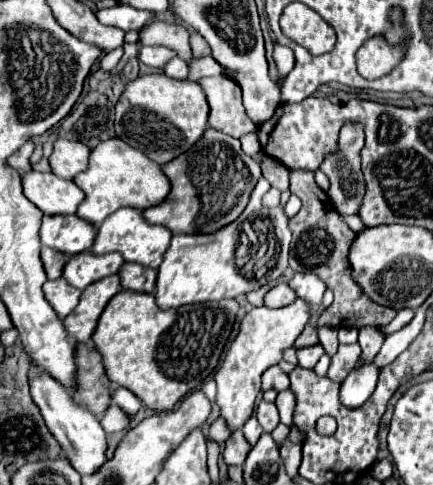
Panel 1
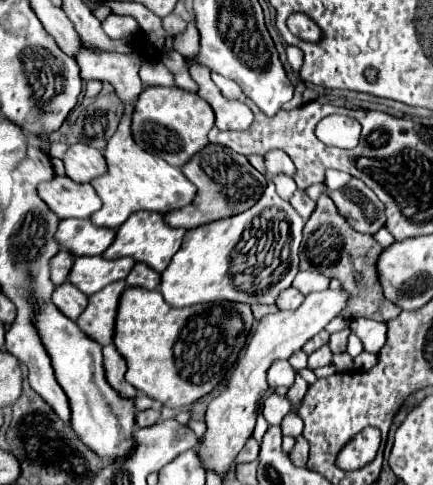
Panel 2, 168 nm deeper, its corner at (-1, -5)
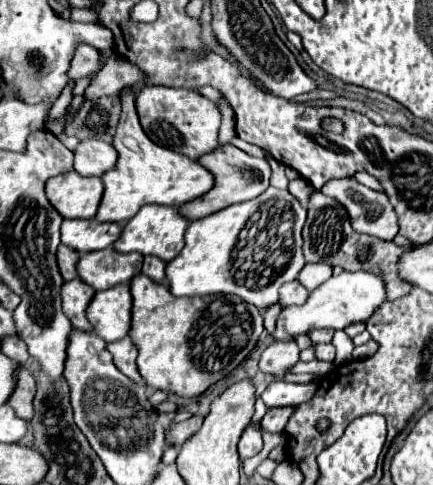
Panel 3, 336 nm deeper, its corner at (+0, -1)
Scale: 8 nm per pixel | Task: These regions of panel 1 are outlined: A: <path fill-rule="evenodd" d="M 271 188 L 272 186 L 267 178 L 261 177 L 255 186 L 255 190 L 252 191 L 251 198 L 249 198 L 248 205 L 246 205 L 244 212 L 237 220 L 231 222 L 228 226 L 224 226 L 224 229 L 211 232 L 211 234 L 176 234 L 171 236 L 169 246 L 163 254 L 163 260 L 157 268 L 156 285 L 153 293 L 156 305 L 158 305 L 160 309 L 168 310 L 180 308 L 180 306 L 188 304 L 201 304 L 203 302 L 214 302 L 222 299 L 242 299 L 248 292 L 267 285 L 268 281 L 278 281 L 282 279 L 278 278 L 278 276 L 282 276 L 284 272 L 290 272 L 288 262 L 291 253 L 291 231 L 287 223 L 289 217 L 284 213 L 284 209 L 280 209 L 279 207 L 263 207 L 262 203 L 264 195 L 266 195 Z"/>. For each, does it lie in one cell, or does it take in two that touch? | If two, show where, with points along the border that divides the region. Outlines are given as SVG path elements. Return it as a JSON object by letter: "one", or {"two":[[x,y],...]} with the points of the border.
{"A":"one"}

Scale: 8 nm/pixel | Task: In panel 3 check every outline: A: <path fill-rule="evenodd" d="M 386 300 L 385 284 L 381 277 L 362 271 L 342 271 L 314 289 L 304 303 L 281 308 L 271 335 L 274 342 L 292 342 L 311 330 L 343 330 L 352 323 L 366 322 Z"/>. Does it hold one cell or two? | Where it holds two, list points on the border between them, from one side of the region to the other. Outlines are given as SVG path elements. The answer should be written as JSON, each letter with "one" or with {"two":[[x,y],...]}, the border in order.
{"A":"one"}

